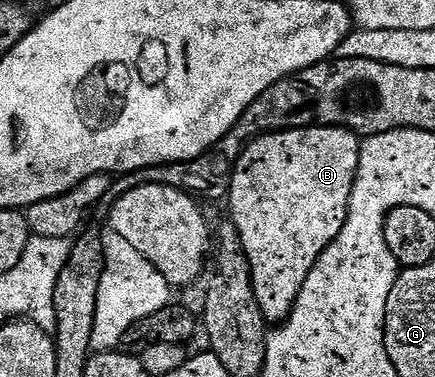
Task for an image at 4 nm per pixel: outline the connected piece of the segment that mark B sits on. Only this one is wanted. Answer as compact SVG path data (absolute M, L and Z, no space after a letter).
M305 126L301 130L279 130L276 134L261 135L260 138L248 142L246 148L243 149L242 156L235 162L230 173L231 184L225 202L226 205L231 205L229 220L237 228L239 239L245 248L245 256L249 260L249 268L253 276L255 299L268 323L281 324L291 314L291 309L295 306L295 301L301 292L301 288L305 288L305 280L309 276L313 264L317 264L323 249L339 235L341 228L345 224L347 205L351 199L353 184L357 176L357 168L359 167L360 145L360 135L355 134L352 130L345 129L344 126Z

